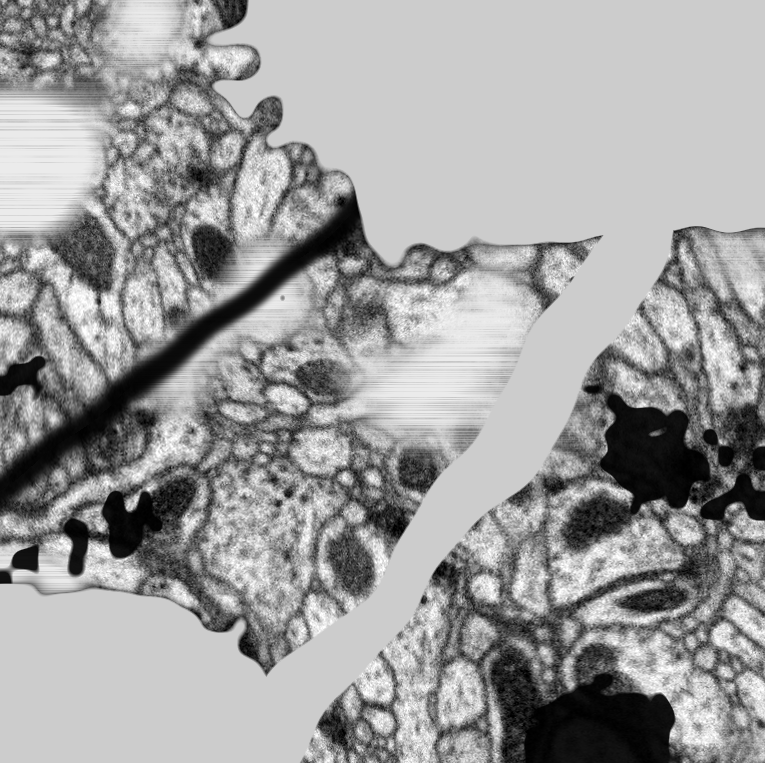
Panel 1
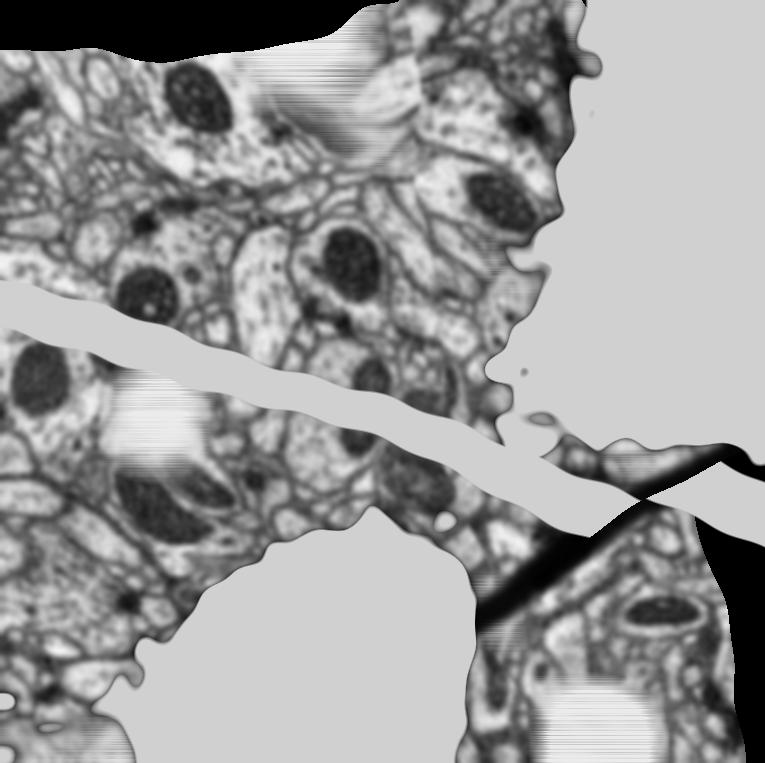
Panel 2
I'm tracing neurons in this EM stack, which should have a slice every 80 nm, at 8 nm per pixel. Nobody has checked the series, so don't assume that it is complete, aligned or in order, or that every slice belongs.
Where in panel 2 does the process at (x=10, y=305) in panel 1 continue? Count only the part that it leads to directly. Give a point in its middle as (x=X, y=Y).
(x=0, y=456)

